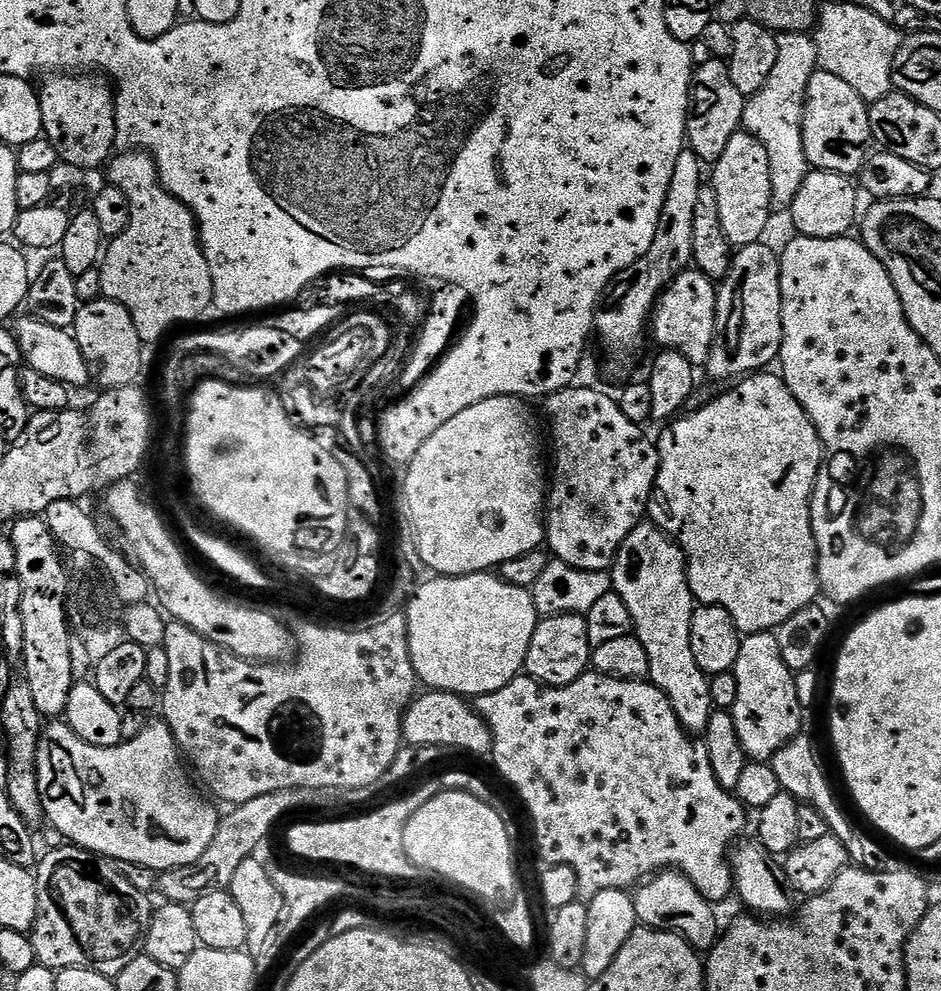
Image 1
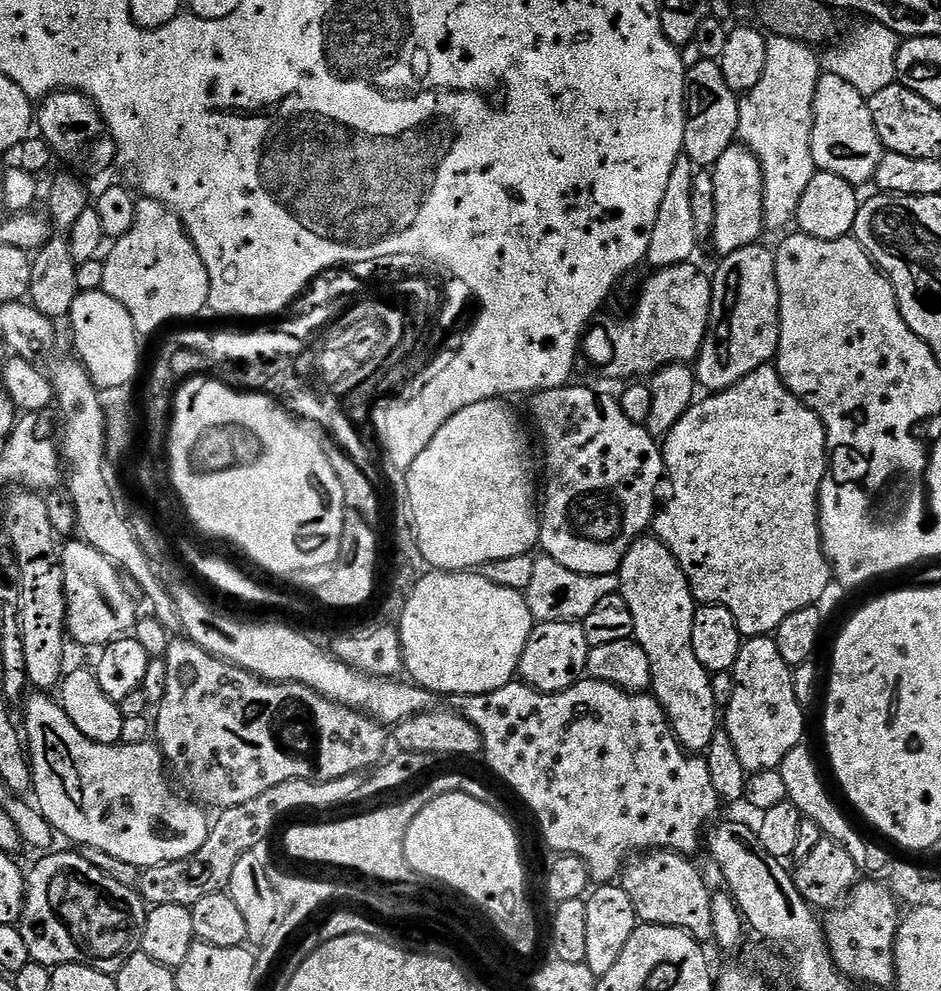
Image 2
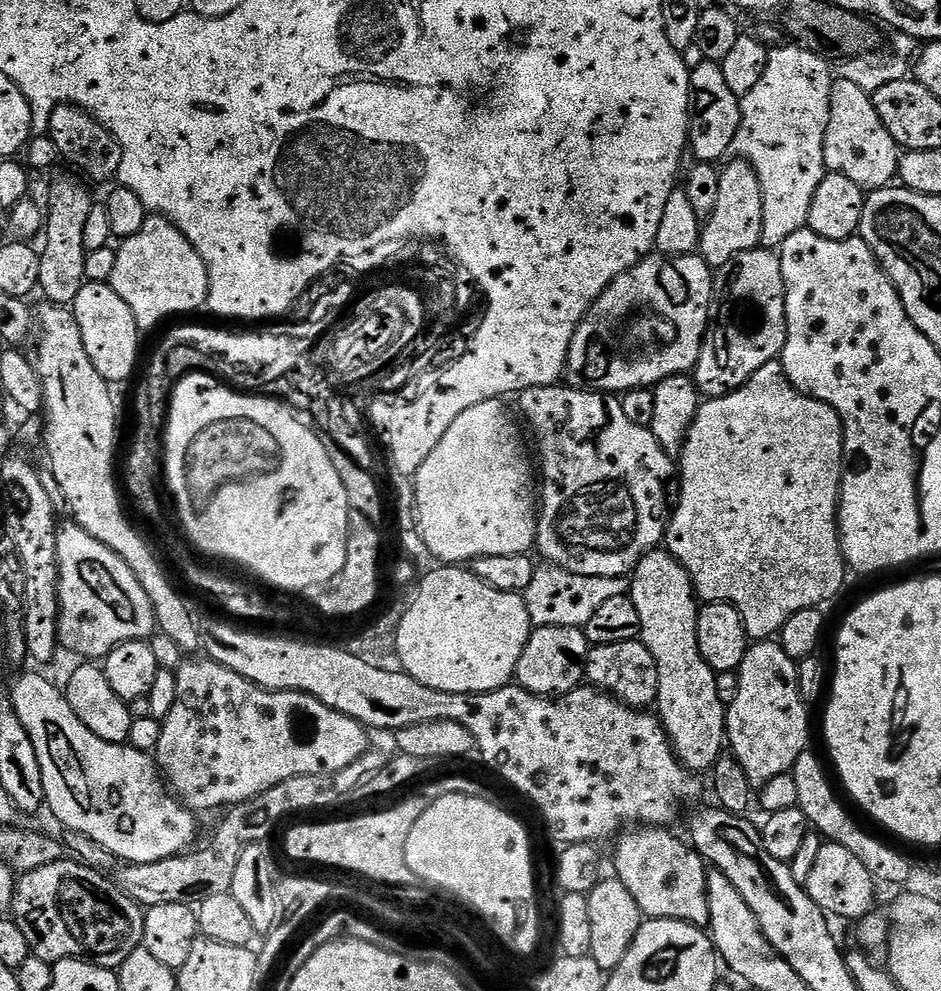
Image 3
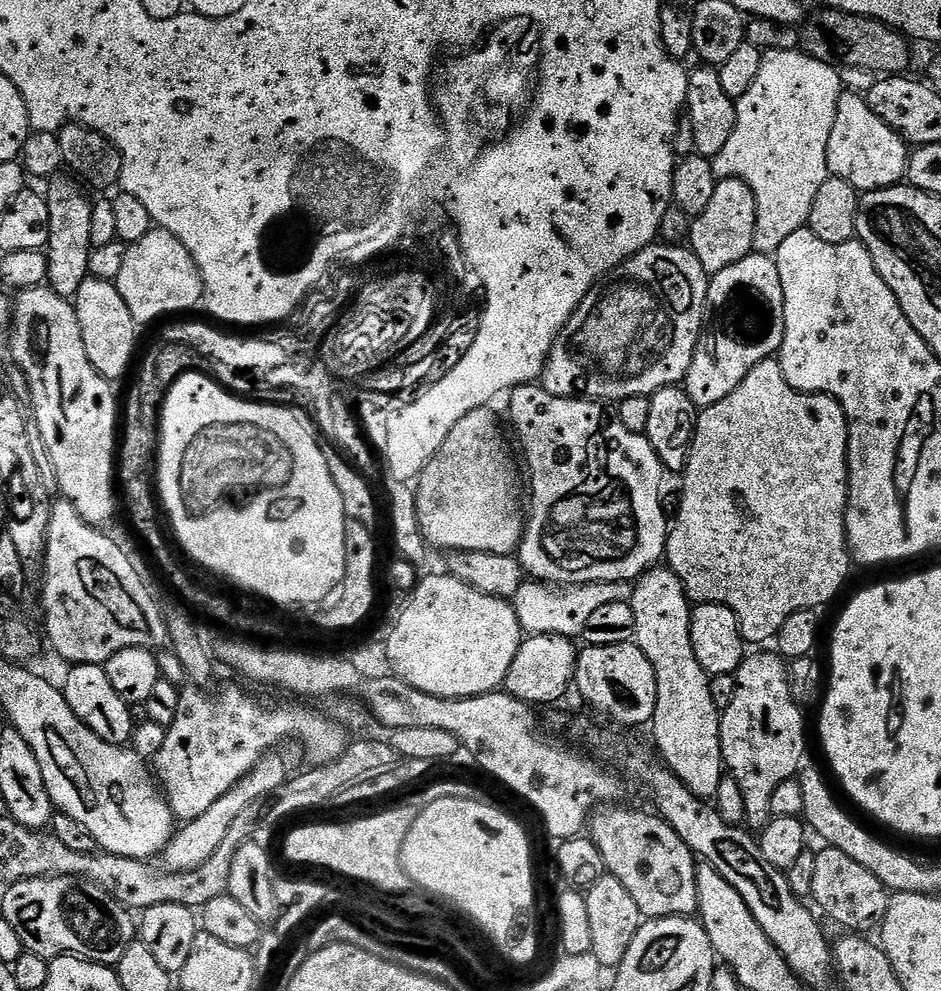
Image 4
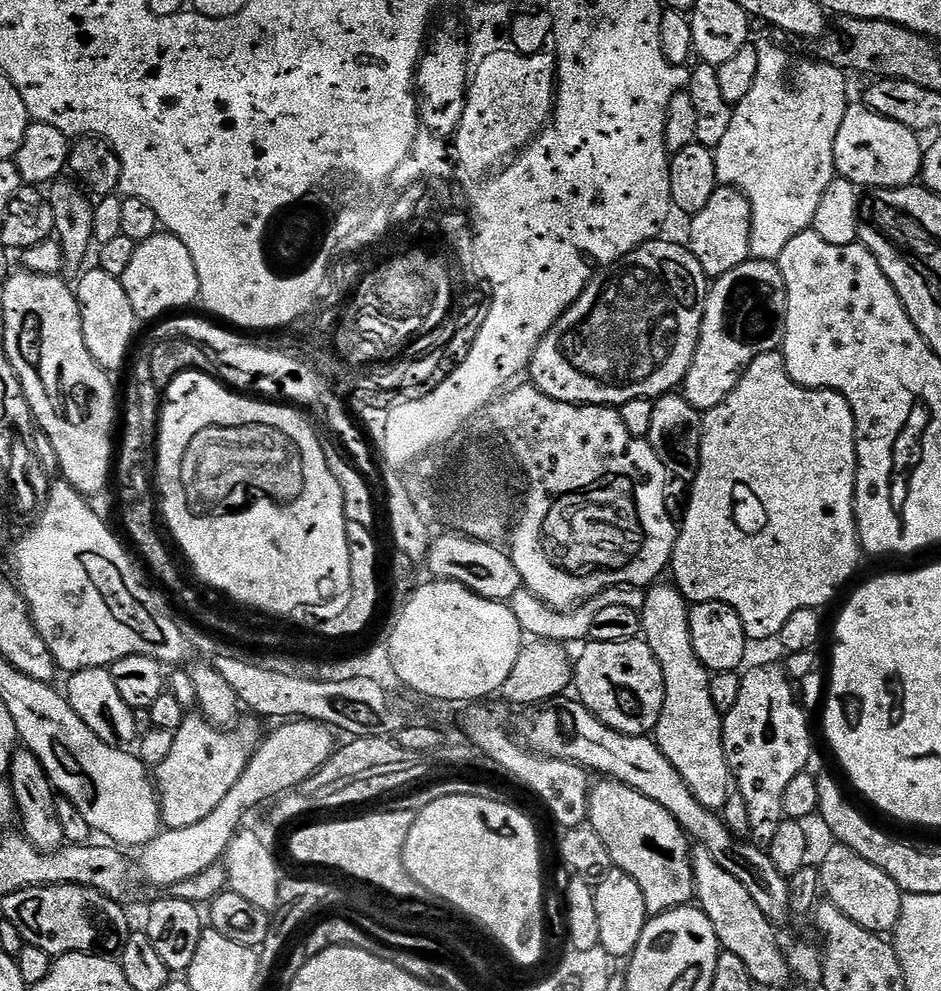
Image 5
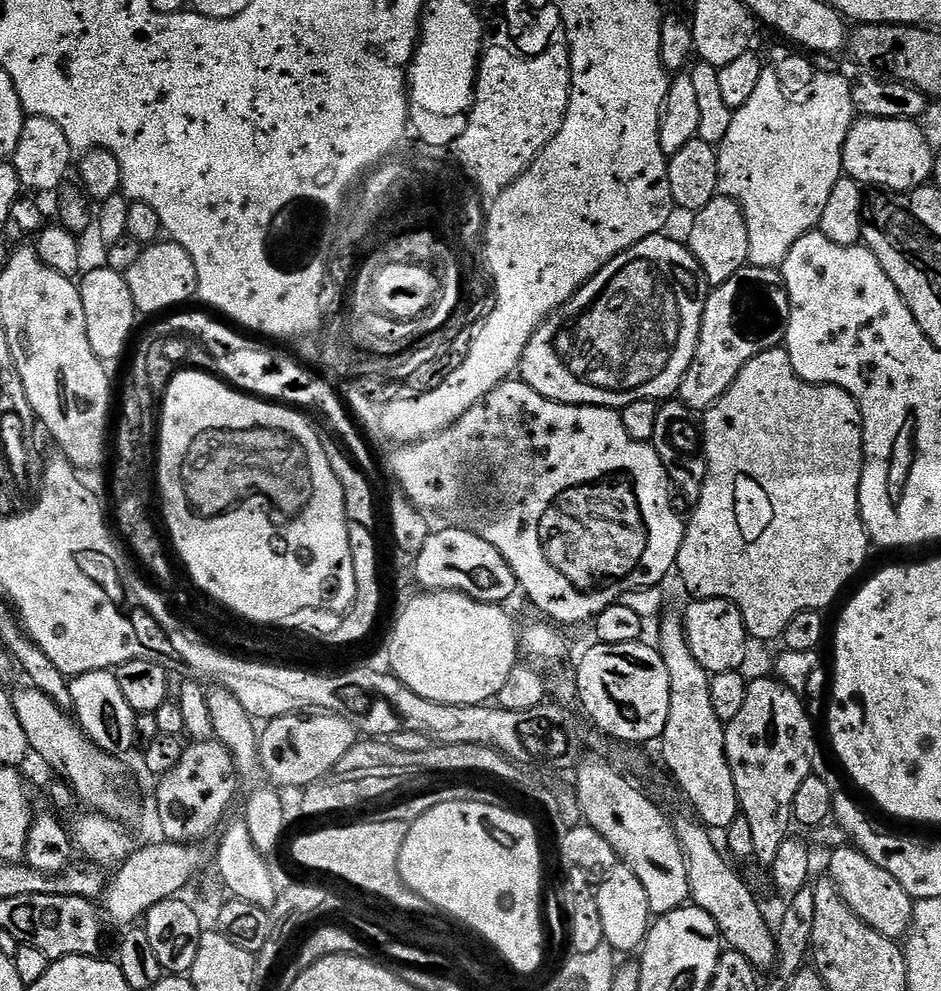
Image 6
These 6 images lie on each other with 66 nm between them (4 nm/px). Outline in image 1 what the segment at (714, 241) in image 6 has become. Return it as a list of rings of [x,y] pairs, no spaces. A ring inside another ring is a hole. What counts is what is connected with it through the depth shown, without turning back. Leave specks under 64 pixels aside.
[[[743,130],[734,133],[726,150],[711,165],[712,180],[718,202],[718,218],[724,236],[733,249],[745,248],[747,244],[758,244],[765,239],[768,215],[774,212],[772,187],[770,186],[770,160],[766,158],[766,148],[758,138]]]

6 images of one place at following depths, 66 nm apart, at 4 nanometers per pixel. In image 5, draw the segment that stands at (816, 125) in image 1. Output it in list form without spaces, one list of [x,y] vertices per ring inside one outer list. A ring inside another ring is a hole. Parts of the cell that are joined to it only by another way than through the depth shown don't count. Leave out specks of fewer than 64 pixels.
[[[849,103],[846,118],[842,118],[842,126],[838,126],[838,138],[834,138],[834,162],[839,179],[848,180],[864,190],[906,188],[915,185],[924,164],[924,148],[920,140],[921,137],[911,128],[902,126],[902,122],[882,118],[877,112],[871,112],[864,107],[863,103]]]

